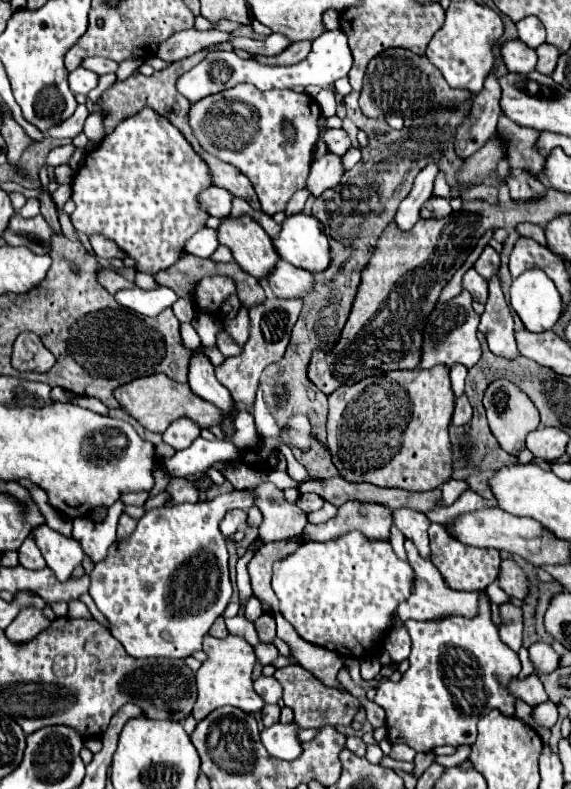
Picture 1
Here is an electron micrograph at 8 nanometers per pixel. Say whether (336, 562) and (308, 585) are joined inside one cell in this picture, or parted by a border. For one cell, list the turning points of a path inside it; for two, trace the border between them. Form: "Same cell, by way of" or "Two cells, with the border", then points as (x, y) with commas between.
Same cell, by way of (320, 574)

